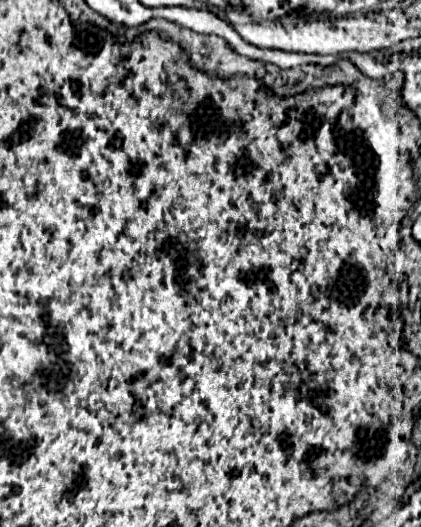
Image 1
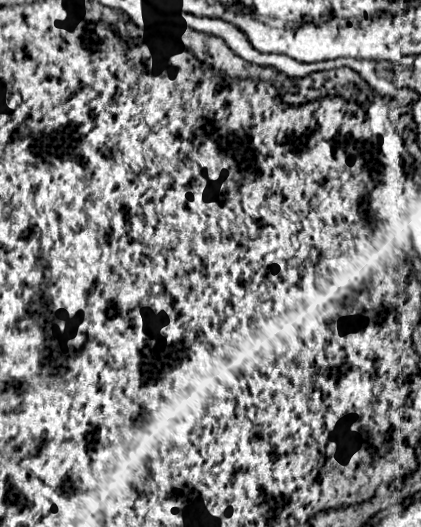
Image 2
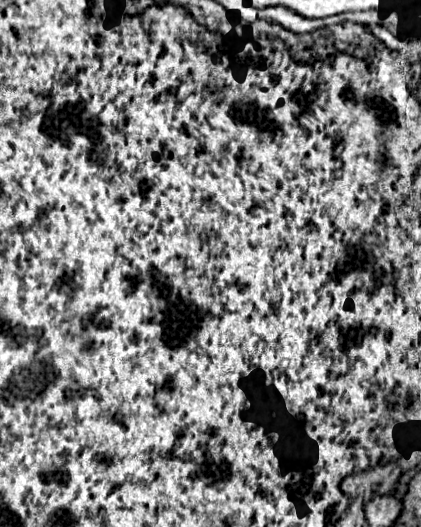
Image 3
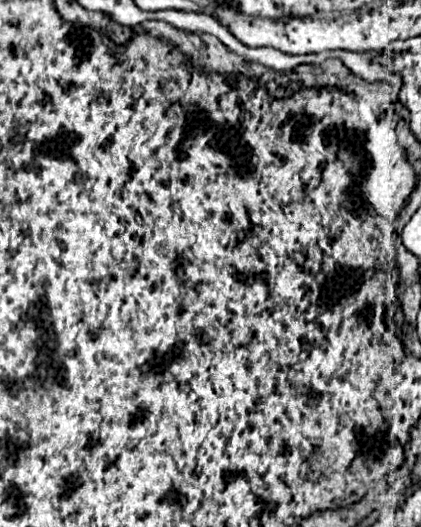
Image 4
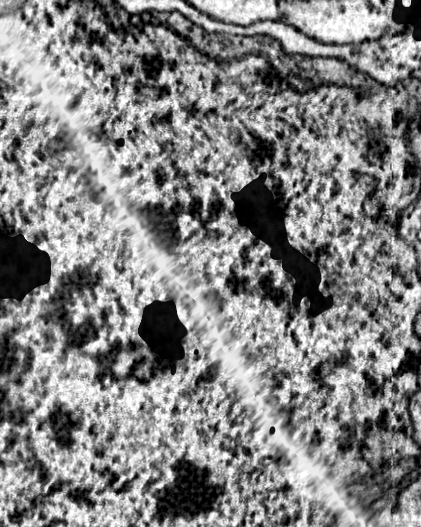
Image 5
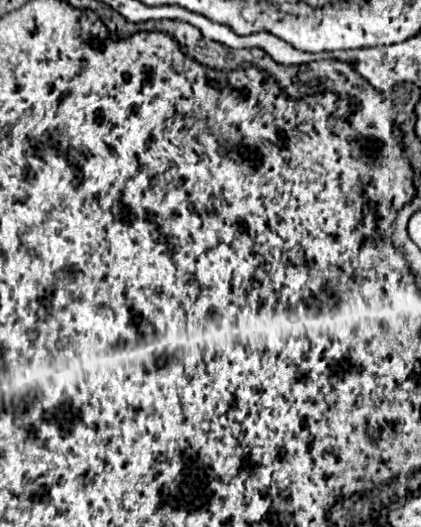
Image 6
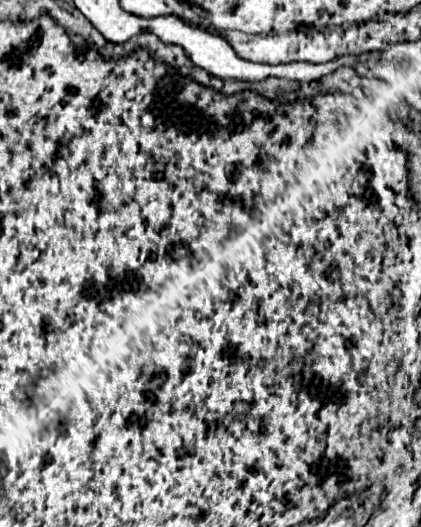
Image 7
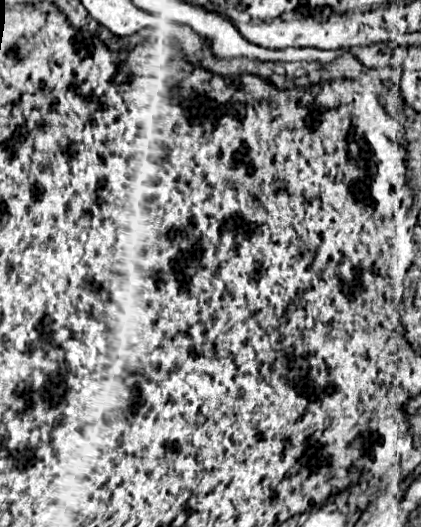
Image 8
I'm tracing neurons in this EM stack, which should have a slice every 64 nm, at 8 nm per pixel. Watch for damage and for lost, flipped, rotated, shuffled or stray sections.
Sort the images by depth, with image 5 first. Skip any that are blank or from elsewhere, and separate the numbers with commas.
5, 6, 3, 2, 4, 1, 8, 7

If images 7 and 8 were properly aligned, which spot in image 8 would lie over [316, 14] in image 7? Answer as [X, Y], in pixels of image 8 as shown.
[323, 1]

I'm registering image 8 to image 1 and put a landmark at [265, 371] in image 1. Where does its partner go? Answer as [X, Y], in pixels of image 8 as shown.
[266, 365]

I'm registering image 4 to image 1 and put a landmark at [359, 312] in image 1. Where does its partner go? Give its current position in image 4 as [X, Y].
[354, 312]

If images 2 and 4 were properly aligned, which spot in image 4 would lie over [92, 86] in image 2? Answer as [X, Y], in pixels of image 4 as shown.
[81, 85]

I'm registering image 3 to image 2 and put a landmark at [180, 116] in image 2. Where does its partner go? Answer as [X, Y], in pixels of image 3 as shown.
[187, 82]

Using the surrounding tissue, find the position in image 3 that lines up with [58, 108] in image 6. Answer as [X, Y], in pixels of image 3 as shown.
[74, 85]

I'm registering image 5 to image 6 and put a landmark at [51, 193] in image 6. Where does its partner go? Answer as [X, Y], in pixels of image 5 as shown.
[63, 198]

